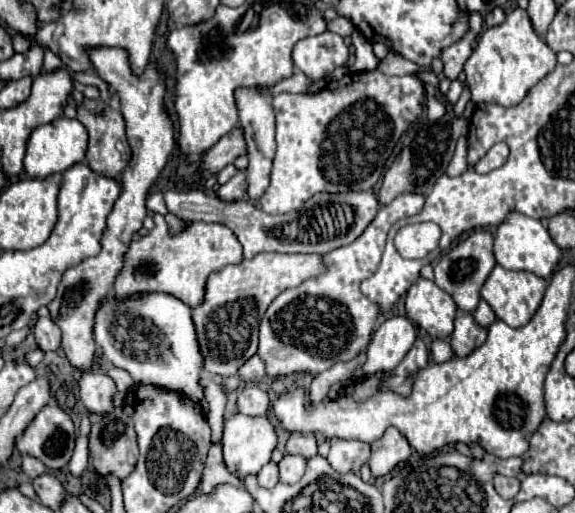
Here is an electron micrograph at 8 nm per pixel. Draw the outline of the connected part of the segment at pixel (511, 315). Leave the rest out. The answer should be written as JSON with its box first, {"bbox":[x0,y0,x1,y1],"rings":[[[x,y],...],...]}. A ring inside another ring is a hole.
{"bbox":[481,265,547,327],"rings":[[[497,265],[491,271],[491,275],[487,277],[487,281],[481,289],[481,297],[491,305],[497,319],[505,321],[507,325],[521,327],[521,325],[525,325],[525,321],[529,321],[529,317],[533,317],[533,313],[537,311],[537,305],[541,305],[541,297],[545,293],[545,289],[547,289],[545,279],[537,277],[535,273],[509,271],[509,269],[503,269],[501,265]]]}

